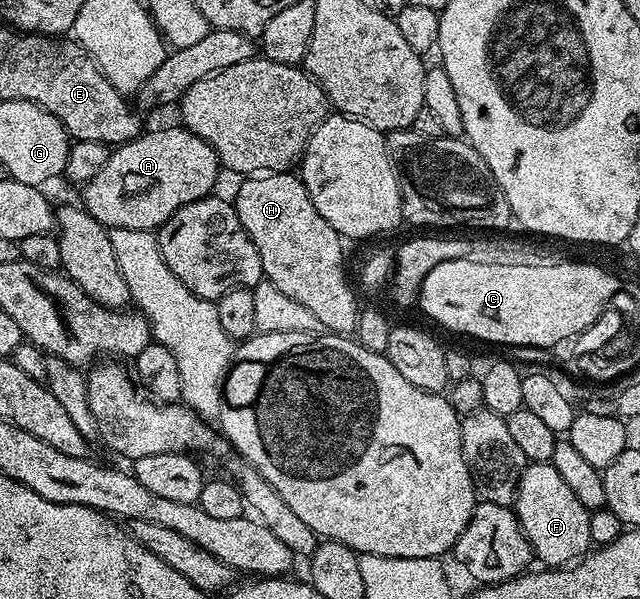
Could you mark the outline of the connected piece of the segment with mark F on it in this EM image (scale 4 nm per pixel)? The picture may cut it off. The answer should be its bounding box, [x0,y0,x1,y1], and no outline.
[515,462,594,569]

